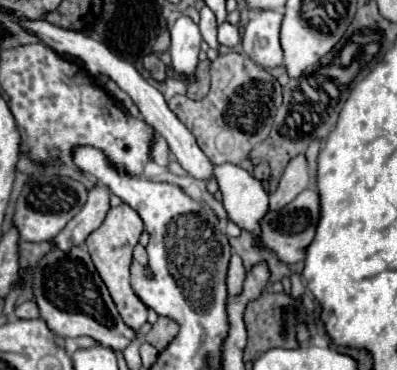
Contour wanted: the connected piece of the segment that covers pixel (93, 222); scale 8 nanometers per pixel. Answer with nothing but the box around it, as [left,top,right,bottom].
[55,185,111,251]

